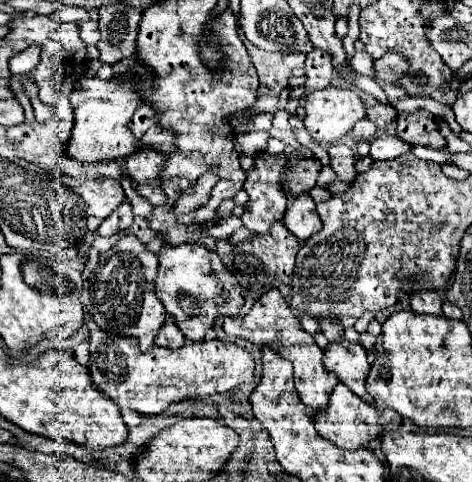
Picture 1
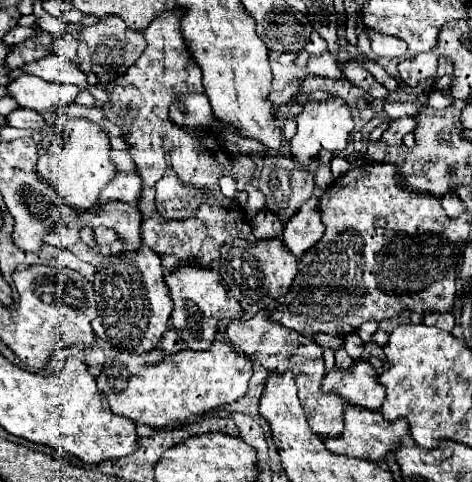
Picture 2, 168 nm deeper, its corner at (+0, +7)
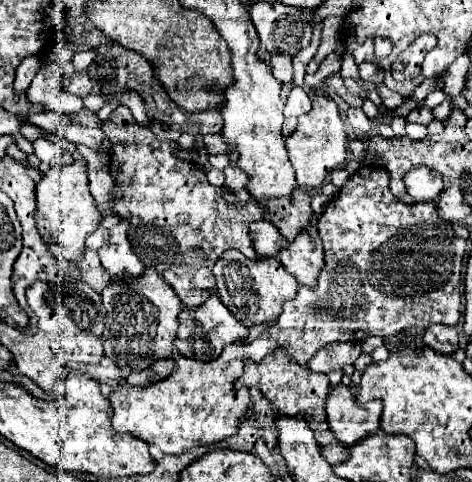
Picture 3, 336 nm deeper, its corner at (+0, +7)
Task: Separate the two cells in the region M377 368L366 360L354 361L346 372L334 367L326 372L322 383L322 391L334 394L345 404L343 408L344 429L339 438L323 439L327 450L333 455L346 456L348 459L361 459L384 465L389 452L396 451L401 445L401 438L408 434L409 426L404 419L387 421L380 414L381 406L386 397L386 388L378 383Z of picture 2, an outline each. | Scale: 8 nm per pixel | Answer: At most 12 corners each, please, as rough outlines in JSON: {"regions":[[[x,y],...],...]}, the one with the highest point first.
{"regions":[[[354,361],[326,372],[322,391],[345,406],[378,412],[386,388],[377,368]],[[345,406],[330,453],[384,465],[410,432],[406,420]]]}

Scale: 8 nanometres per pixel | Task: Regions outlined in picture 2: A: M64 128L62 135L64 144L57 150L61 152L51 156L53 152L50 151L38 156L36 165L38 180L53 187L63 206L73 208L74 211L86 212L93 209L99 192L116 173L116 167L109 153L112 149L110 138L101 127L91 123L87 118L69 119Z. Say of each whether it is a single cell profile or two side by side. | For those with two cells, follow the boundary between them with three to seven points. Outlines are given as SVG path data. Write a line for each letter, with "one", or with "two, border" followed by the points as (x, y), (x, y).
A: one

